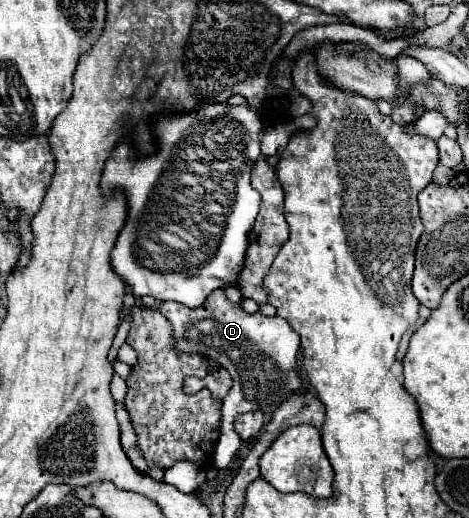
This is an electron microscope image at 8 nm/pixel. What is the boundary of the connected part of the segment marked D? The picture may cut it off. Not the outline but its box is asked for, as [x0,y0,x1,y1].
[161,290,301,470]

